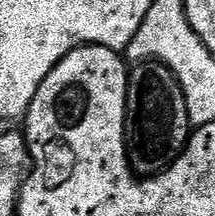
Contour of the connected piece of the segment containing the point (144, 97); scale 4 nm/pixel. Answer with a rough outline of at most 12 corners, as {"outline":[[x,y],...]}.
{"outline":[[166,64],[130,71],[125,122],[138,177],[158,176],[191,135]]}

